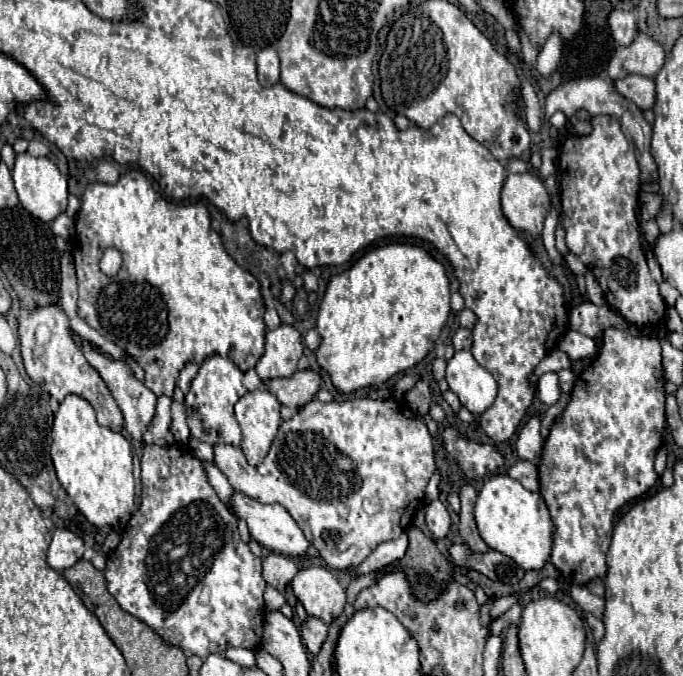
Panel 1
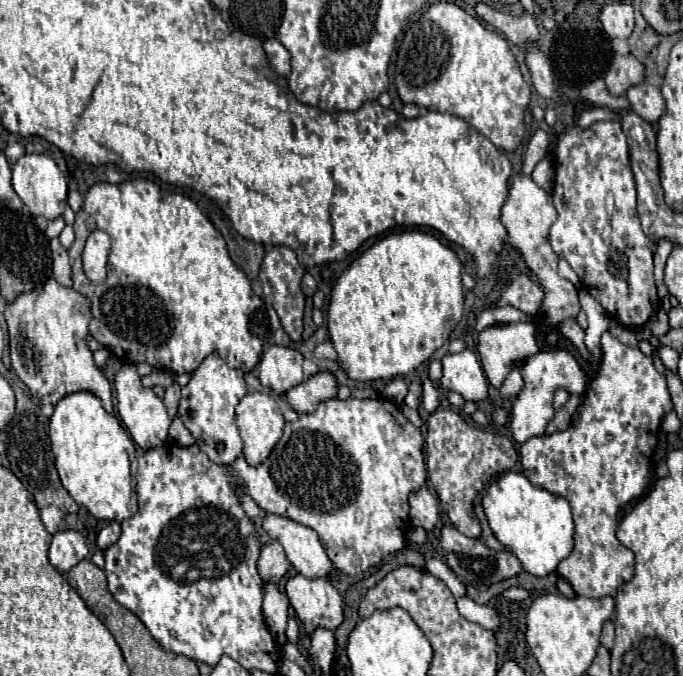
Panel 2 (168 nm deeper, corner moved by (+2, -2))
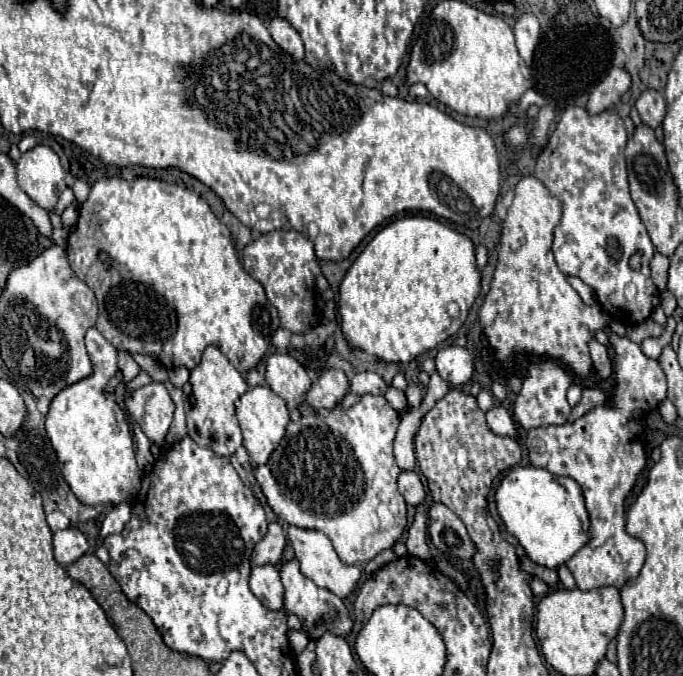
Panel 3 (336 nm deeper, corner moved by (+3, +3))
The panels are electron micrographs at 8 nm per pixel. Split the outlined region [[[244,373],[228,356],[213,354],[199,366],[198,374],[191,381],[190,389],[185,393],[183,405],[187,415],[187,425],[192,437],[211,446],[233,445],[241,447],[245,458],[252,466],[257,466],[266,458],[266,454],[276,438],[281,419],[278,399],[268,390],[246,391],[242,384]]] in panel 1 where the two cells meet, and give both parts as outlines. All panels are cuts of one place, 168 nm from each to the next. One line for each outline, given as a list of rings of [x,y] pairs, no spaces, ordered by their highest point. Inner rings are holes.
[[[213,354],[200,364],[198,374],[191,381],[190,389],[185,393],[183,400],[187,425],[192,437],[211,446],[241,446],[242,432],[234,416],[234,406],[247,392],[242,384],[243,378],[242,370],[228,356]]]
[[[268,390],[247,391],[234,406],[241,427],[241,448],[248,463],[257,466],[276,438],[281,419],[278,399]]]

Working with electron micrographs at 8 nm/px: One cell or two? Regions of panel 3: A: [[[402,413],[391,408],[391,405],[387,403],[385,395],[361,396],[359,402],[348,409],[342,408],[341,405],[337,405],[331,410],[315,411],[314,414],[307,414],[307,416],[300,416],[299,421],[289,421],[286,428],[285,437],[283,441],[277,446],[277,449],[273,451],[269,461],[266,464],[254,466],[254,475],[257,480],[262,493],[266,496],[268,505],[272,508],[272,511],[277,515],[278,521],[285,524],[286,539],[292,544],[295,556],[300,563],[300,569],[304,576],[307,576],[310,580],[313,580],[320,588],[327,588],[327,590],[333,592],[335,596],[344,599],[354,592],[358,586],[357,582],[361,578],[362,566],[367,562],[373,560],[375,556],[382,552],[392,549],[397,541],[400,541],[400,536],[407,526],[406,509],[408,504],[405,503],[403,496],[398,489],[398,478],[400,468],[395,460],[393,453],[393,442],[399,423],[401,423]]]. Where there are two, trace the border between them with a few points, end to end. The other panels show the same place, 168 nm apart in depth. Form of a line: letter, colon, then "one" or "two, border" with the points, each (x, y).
A: two, border (285, 526), (294, 525), (321, 531), (330, 540), (334, 552), (343, 563), (361, 566)

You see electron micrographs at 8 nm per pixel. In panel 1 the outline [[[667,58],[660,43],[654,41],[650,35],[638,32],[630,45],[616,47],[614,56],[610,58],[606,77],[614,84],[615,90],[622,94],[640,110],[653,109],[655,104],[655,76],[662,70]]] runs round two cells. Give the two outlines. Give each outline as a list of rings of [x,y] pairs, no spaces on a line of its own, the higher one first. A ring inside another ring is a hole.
[[[638,32],[630,45],[616,47],[614,56],[607,66],[607,79],[624,79],[628,75],[642,75],[655,78],[662,70],[667,58],[660,43],[654,41],[650,35]]]
[[[628,75],[613,82],[615,90],[640,110],[653,109],[655,104],[655,78]]]

